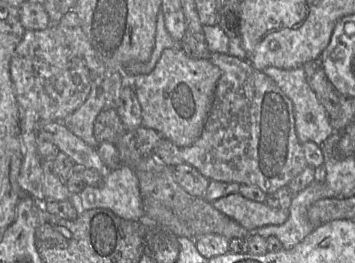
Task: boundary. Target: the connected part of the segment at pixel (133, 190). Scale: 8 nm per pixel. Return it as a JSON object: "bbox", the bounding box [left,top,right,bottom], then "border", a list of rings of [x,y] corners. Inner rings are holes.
{"bbox":[80,165,144,220],"border":[[[120,165],[114,170],[100,173],[103,182],[99,187],[85,186],[80,192],[84,210],[109,209],[117,216],[126,220],[139,220],[144,215],[143,202],[139,189],[138,178],[127,165]]]}

